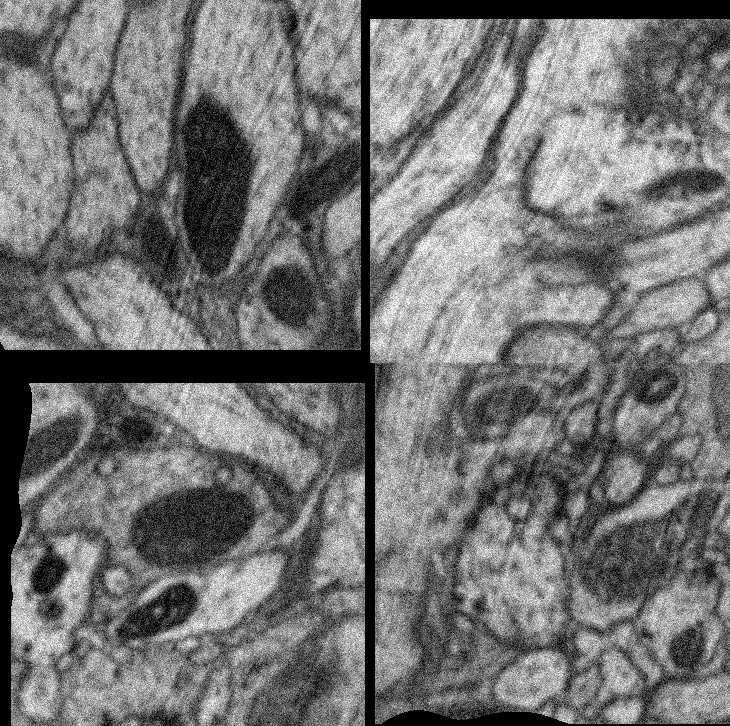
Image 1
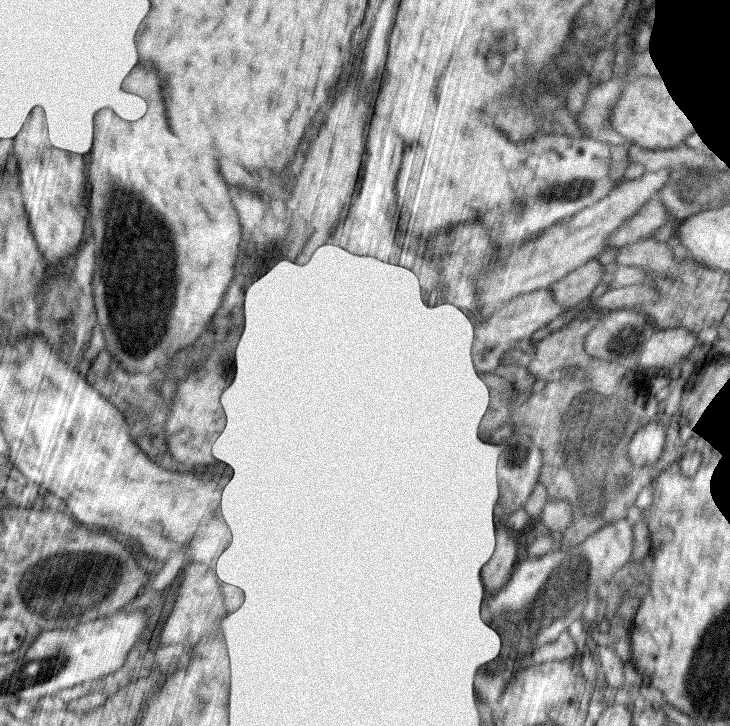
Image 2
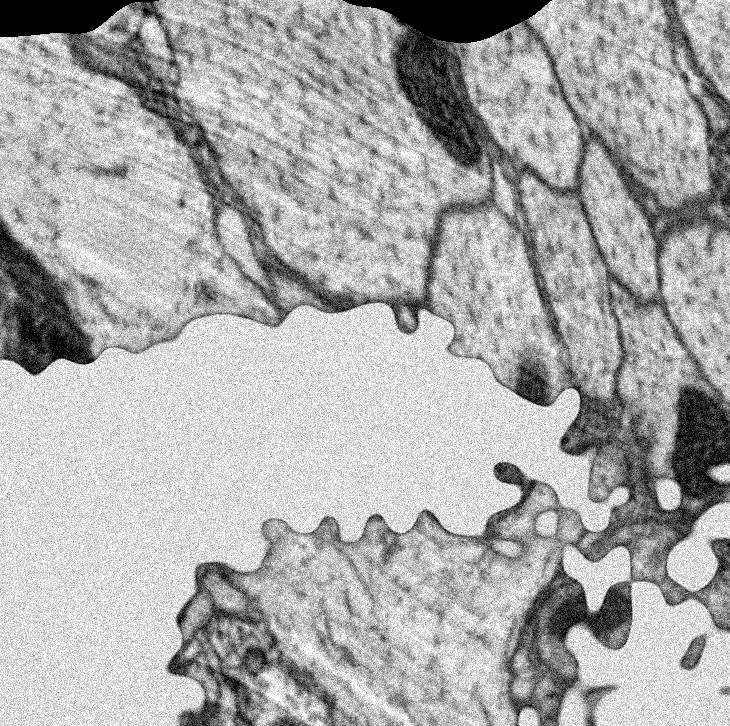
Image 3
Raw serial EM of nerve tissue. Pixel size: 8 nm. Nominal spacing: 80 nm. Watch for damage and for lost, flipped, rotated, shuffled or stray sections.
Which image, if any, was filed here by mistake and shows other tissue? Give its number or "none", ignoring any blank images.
none

